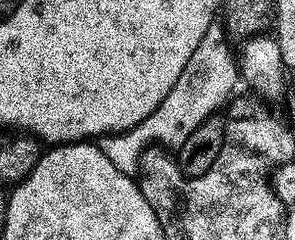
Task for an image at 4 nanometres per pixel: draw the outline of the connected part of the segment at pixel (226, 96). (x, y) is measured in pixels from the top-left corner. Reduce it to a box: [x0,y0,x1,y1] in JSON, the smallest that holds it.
[97,21,240,173]

